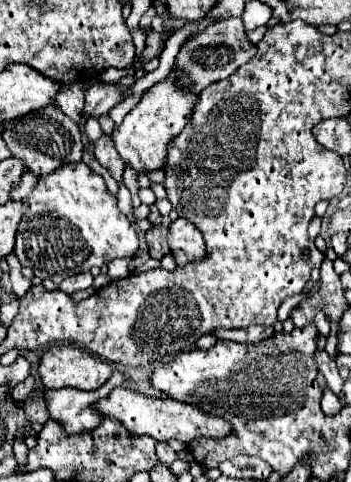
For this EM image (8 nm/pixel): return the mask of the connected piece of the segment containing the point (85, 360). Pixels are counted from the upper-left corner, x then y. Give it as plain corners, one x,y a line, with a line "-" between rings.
57,346
43,354
39,374
43,386
49,390
67,386
95,390
111,378
113,368
77,346

